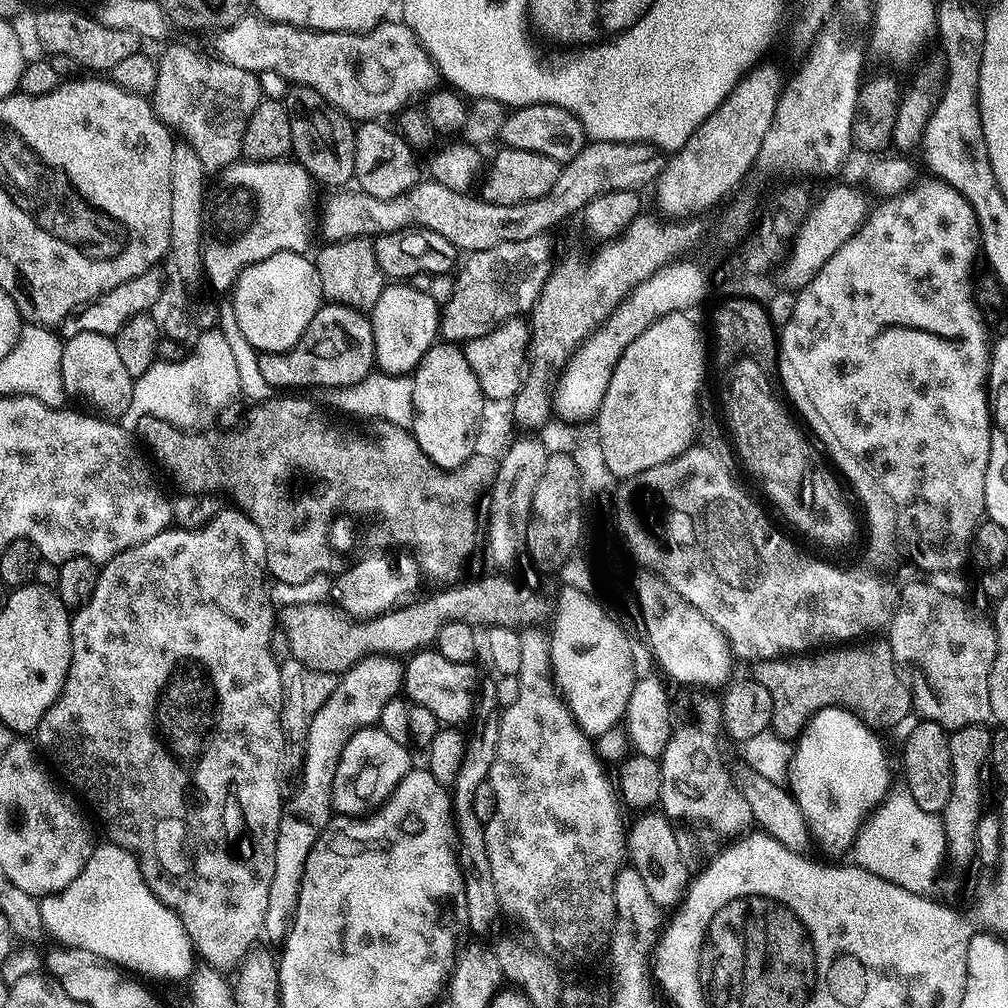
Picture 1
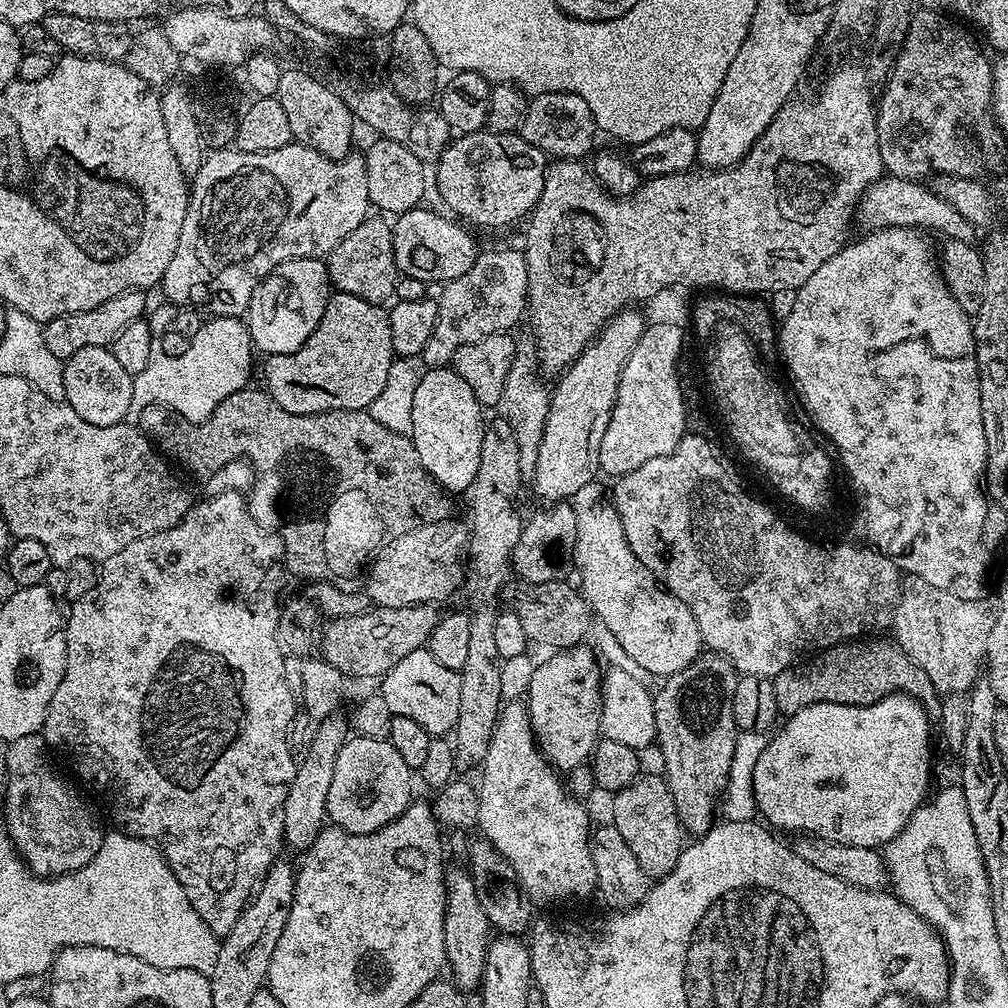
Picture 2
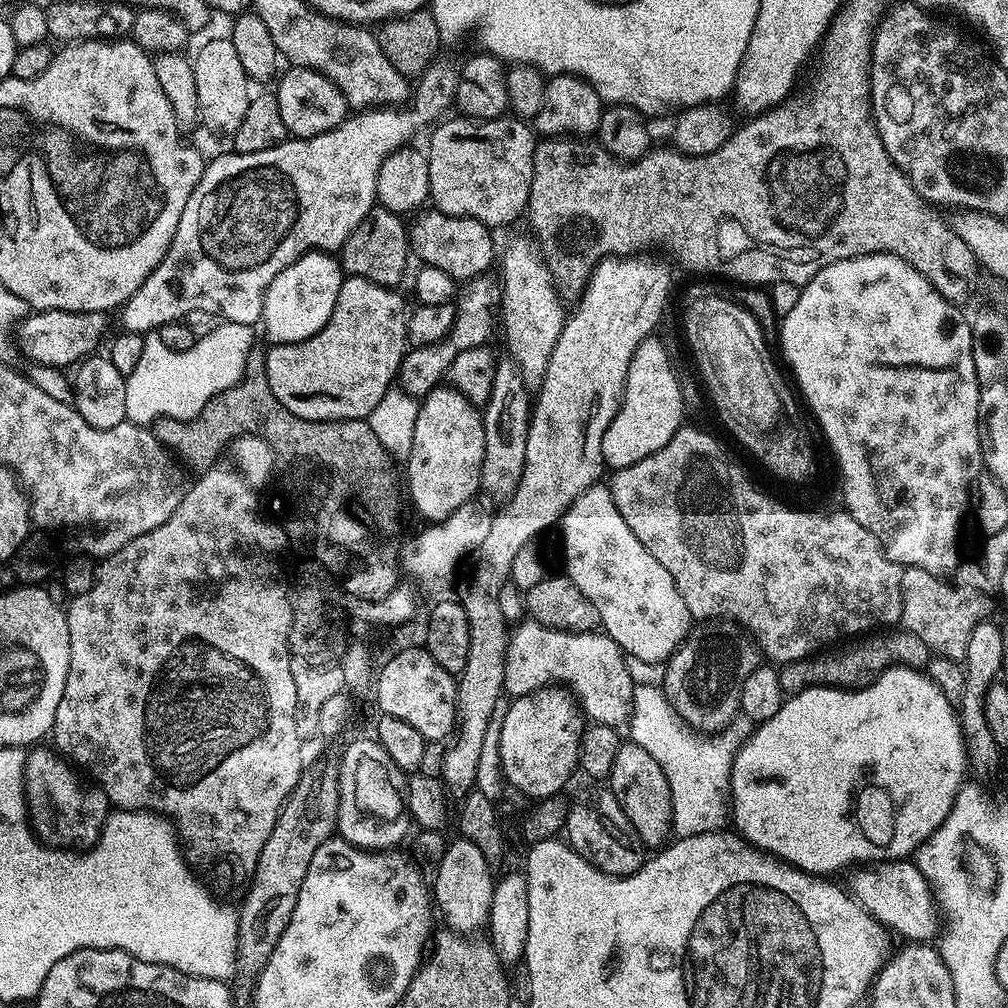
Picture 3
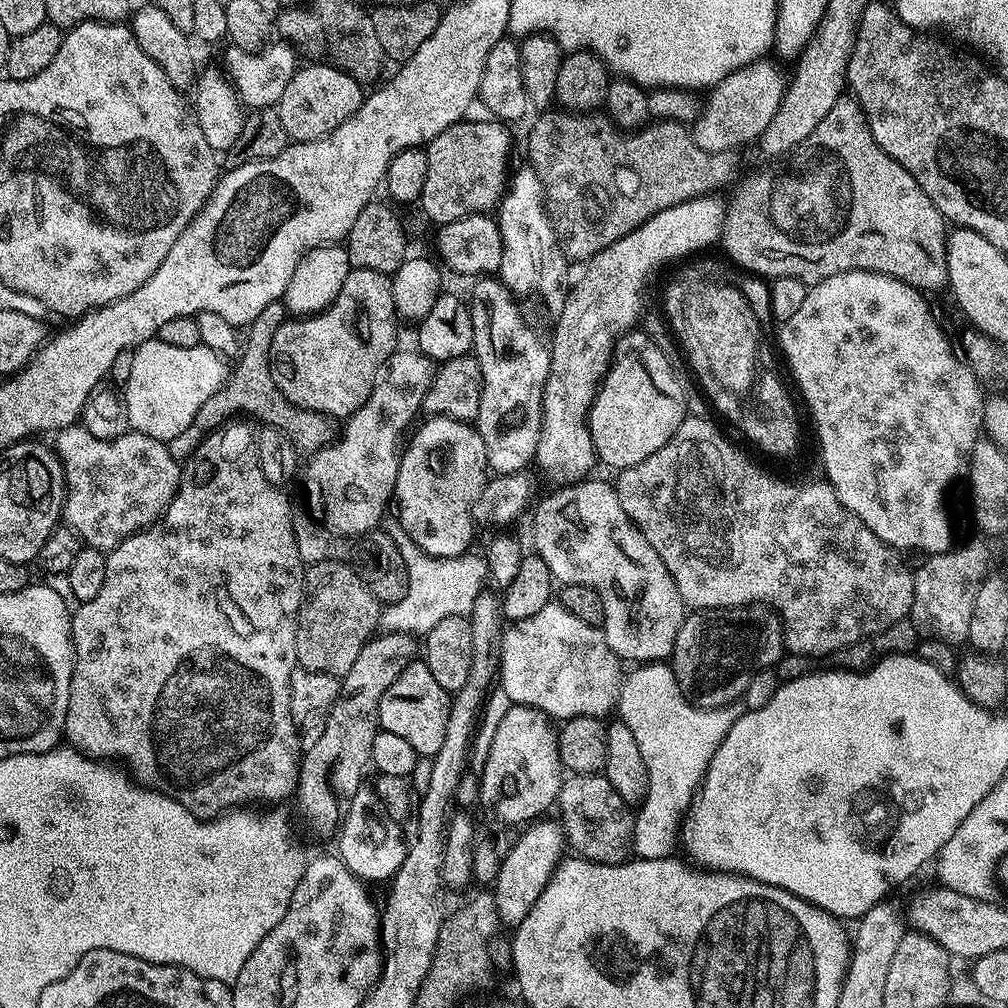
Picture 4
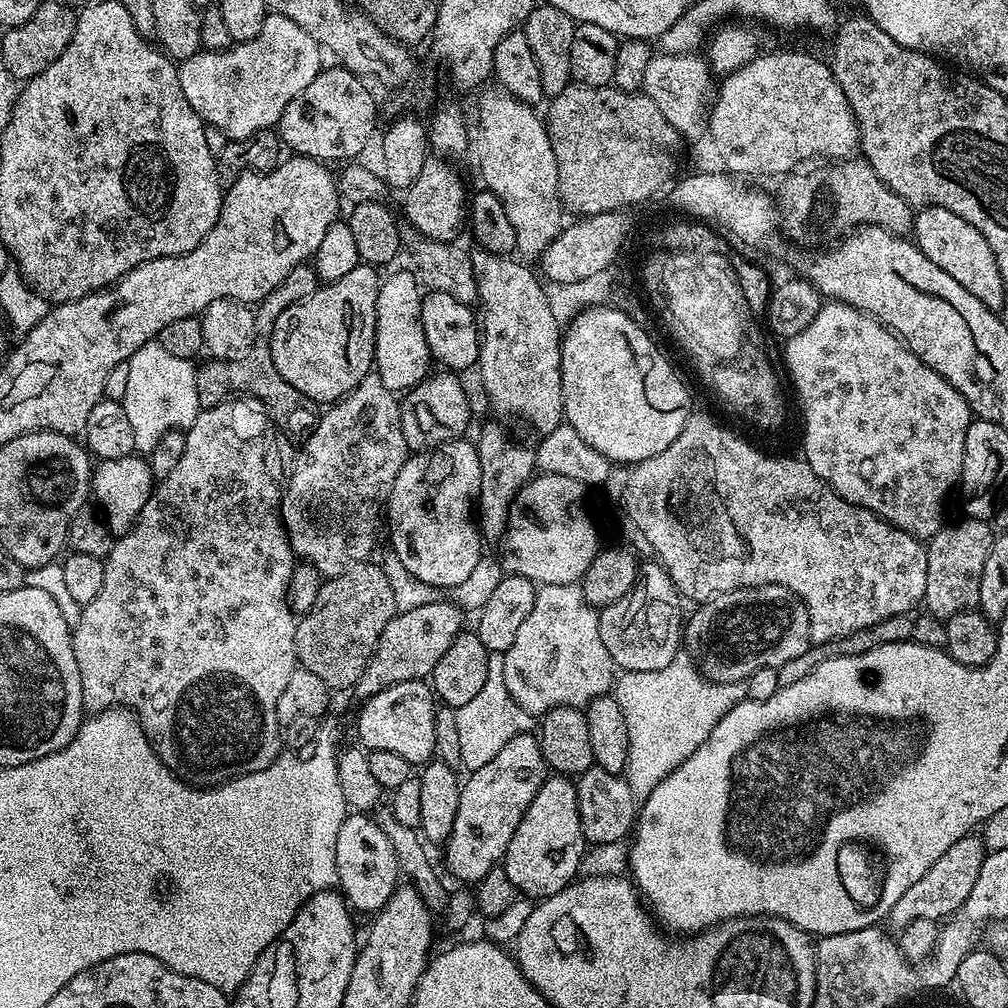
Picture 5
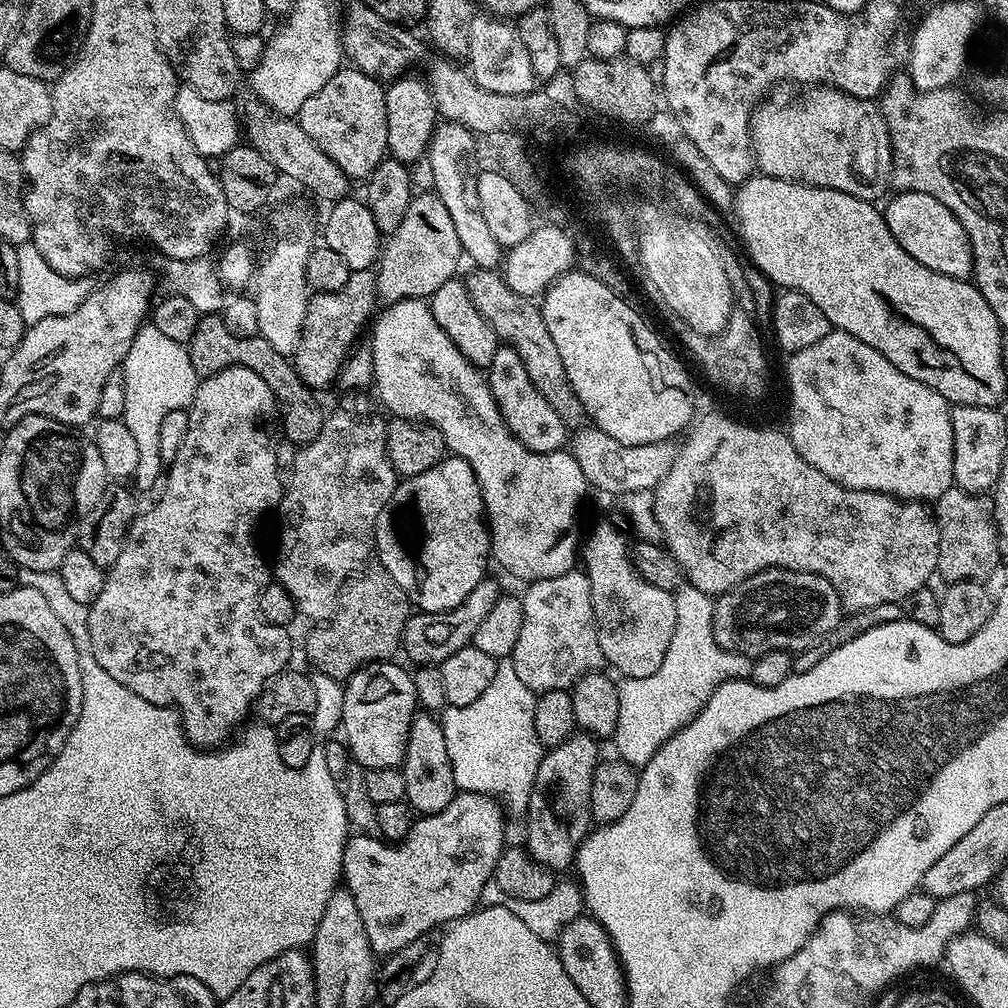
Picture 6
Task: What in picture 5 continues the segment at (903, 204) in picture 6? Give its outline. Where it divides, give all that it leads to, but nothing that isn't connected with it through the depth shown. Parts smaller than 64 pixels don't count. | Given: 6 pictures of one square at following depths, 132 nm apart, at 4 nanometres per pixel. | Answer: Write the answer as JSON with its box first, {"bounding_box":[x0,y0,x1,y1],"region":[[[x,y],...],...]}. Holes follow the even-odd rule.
{"bounding_box":[911,206,1006,310],"region":[[[924,206],[915,213],[911,231],[916,232],[914,242],[920,252],[934,262],[934,266],[942,266],[954,282],[962,282],[978,302],[993,310],[1000,310],[1004,304],[1006,285],[1002,282],[1002,274],[998,270],[998,262],[994,258],[994,250],[990,250],[990,242],[966,222],[966,218],[958,218],[950,210],[939,206]]]}

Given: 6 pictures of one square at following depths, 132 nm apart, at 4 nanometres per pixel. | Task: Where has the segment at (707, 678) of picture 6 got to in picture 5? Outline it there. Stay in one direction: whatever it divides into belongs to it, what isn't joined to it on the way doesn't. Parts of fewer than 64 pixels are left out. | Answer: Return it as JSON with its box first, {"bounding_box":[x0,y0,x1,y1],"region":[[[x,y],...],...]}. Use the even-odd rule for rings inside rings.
{"bounding_box":[614,650,748,802],"region":[[[681,650],[676,653],[670,666],[662,666],[662,670],[657,672],[624,672],[614,685],[614,695],[618,706],[622,706],[628,731],[626,779],[637,801],[643,802],[656,786],[671,772],[678,770],[686,758],[690,758],[690,754],[694,754],[694,750],[698,750],[698,746],[702,746],[702,742],[706,742],[710,730],[722,722],[722,718],[735,704],[748,699],[748,685],[743,680],[729,684],[715,684],[707,680],[697,670],[687,651]]]}

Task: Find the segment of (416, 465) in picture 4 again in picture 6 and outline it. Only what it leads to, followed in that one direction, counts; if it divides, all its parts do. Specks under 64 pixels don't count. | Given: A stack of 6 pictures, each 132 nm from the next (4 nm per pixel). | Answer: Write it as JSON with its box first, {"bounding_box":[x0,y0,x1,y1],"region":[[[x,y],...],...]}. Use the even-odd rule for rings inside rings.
{"bounding_box":[375,455,490,612],"region":[[[445,455],[430,470],[397,483],[390,502],[378,514],[375,559],[419,611],[449,612],[486,579],[490,533],[485,520],[484,499],[470,462]]]}

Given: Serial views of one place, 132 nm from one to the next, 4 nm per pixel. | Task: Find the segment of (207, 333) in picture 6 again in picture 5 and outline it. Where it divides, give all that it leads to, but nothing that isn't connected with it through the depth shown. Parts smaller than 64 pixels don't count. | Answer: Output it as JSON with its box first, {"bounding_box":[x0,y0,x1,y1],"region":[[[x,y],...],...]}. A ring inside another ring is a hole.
{"bounding_box":[196,342,322,438],"region":[[[256,342],[245,357],[237,360],[206,360],[204,365],[201,363],[196,369],[198,402],[201,409],[213,408],[229,398],[253,396],[268,407],[269,421],[287,436],[304,438],[316,428],[316,423],[322,415],[321,405],[306,398],[306,394],[294,390],[294,386],[290,386],[290,382],[286,382],[286,378],[278,374],[278,366],[274,366],[272,350],[267,343]]]}

